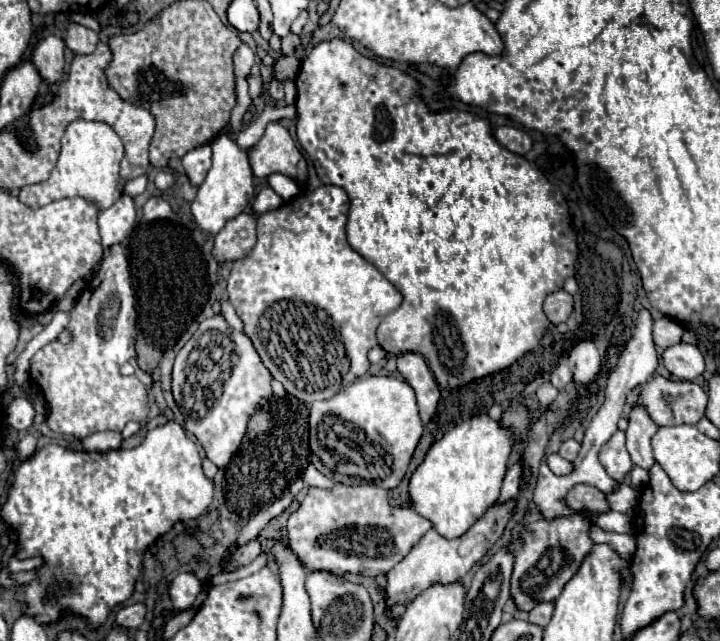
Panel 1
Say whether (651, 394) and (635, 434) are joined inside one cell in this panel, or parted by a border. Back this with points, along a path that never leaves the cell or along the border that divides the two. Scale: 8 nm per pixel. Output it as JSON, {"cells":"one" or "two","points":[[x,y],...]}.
{"cells":"two","points":[[637,402],[646,408],[652,421],[659,426]]}

